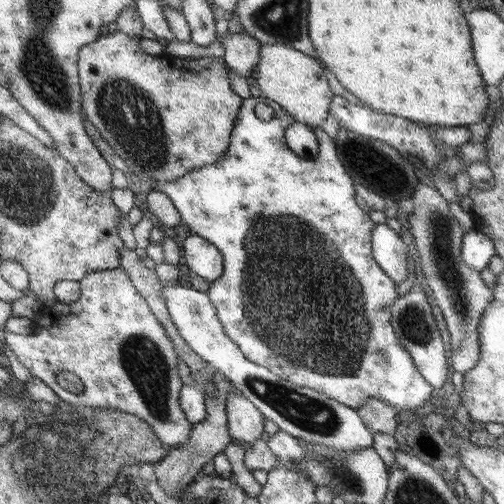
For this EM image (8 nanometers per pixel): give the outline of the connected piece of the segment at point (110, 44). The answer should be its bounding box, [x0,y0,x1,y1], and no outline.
[80,31,243,186]

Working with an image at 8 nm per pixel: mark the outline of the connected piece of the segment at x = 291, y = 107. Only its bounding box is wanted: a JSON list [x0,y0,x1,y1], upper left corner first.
[257,44,333,127]

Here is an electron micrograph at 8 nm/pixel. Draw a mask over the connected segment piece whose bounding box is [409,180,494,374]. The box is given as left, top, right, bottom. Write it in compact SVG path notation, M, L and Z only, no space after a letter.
M419 181L410 204L409 232L414 237L420 266L426 276L434 302L440 306L450 335L452 368L464 374L472 370L480 360L480 319L486 307L492 303L493 289L480 276L480 272L468 268L462 260L464 230L450 213L450 203L426 181Z

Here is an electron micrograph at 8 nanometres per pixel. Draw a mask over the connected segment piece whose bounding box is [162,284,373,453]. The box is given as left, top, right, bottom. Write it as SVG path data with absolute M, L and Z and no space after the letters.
M162 284L162 293L172 322L188 346L214 370L224 374L232 382L234 389L240 390L242 395L248 398L267 420L276 424L281 432L309 444L339 449L344 453L373 446L373 435L362 423L356 409L340 404L332 397L312 388L283 380L270 369L248 360L238 345L224 333L222 323L216 314L216 307L206 292L200 292L185 284Z

